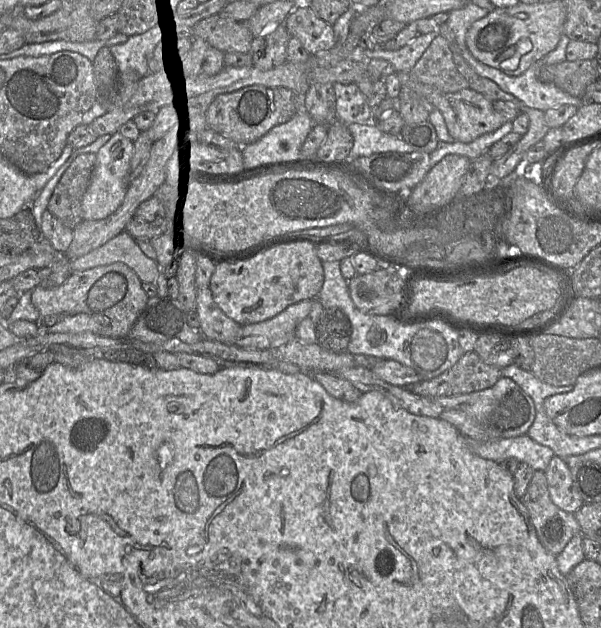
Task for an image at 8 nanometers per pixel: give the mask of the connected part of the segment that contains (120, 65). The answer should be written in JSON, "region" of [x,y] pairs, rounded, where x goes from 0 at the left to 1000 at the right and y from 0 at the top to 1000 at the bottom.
{"region":[[[260,38],[236,54],[215,57],[206,68],[175,75],[185,81],[198,116],[221,113],[240,123],[246,118],[246,88],[265,68],[275,80],[270,49]]]}

